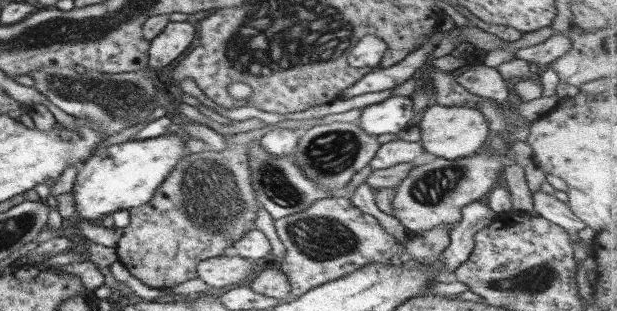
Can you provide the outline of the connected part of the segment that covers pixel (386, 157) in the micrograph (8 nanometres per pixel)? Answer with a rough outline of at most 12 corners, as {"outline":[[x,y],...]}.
{"outline":[[417,141],[383,143],[369,160],[373,170],[411,162],[422,153]]}

